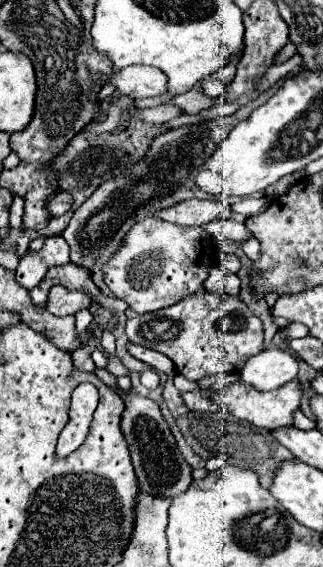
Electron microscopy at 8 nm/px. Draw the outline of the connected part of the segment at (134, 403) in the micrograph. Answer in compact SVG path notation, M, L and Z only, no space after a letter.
M95 368L93 374L97 374L103 383L111 386L115 391L119 389L119 396L125 402L125 412L121 418L121 432L127 440L127 446L131 452L131 462L133 462L141 492L149 494L149 496L163 496L163 498L175 498L177 494L183 494L187 490L187 486L193 482L191 468L183 460L183 456L175 444L175 438L173 438L167 422L161 416L159 406L153 400L135 394L133 390L120 389L116 377L107 370Z

